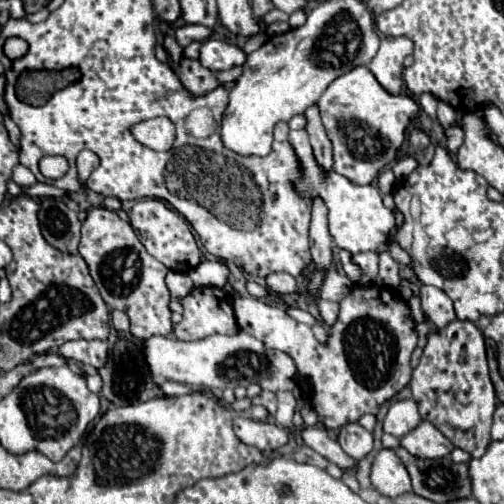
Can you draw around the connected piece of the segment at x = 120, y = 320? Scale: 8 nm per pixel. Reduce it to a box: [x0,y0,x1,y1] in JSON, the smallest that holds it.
[111,311,129,331]

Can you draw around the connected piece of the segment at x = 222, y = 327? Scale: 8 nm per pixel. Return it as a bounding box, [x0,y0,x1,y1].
[173,287,239,341]

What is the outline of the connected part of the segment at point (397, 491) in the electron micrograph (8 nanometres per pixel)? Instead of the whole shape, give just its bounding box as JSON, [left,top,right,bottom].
[371,449,411,497]

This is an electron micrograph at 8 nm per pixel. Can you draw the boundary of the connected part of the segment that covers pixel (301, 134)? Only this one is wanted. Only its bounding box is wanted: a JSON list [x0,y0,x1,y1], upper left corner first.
[289,131,395,253]

